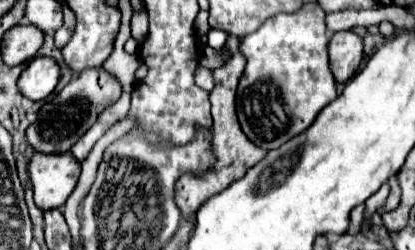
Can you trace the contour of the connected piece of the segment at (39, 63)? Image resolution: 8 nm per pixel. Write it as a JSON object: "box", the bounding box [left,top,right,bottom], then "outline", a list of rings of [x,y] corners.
{"box":[19,58,59,102],"outline":[[[33,58],[29,66],[23,70],[23,76],[19,76],[19,92],[23,92],[25,98],[37,102],[47,98],[59,82],[59,66],[53,58]]]}

